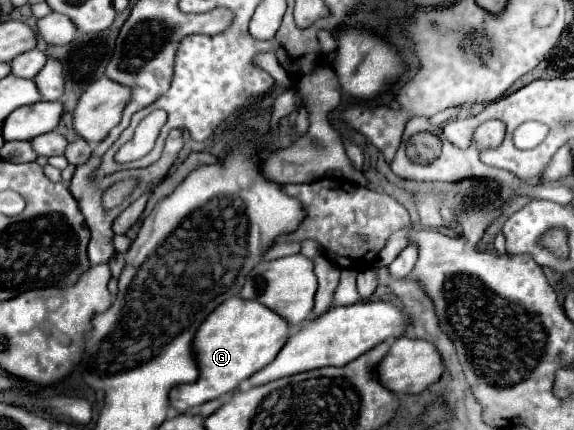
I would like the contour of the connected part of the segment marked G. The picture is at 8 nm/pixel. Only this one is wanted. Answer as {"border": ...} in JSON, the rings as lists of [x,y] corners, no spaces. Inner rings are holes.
{"border":[[[238,296],[228,298],[206,318],[206,322],[196,332],[194,352],[198,356],[200,378],[194,384],[172,388],[170,406],[178,412],[186,412],[236,390],[242,380],[250,378],[254,372],[262,370],[276,358],[280,348],[286,344],[290,332],[292,326],[264,304]]]}

